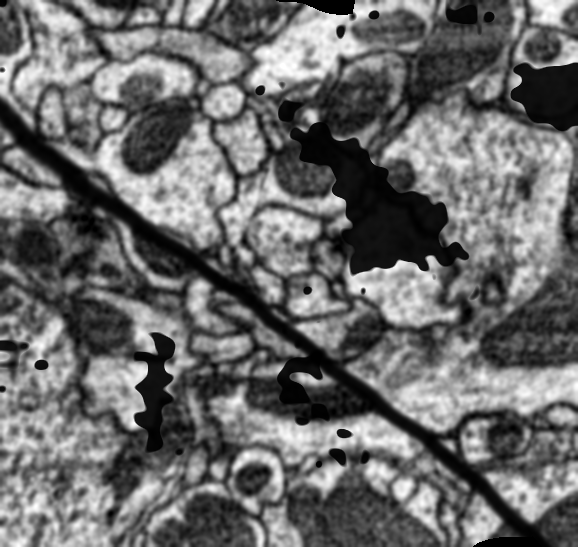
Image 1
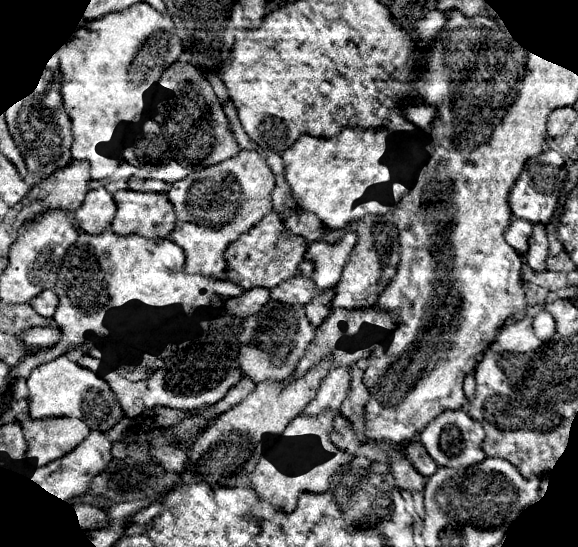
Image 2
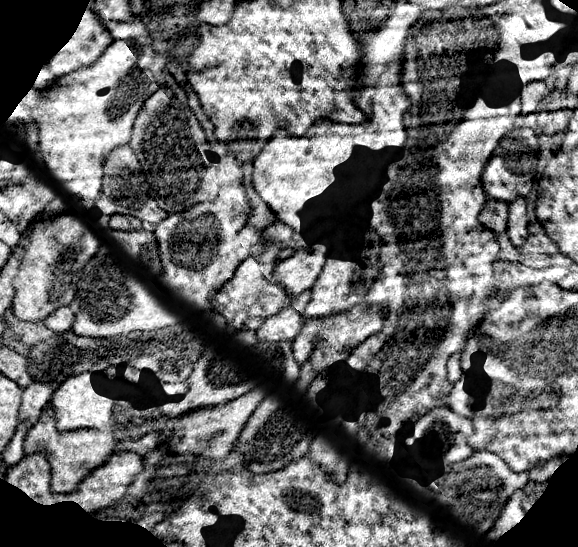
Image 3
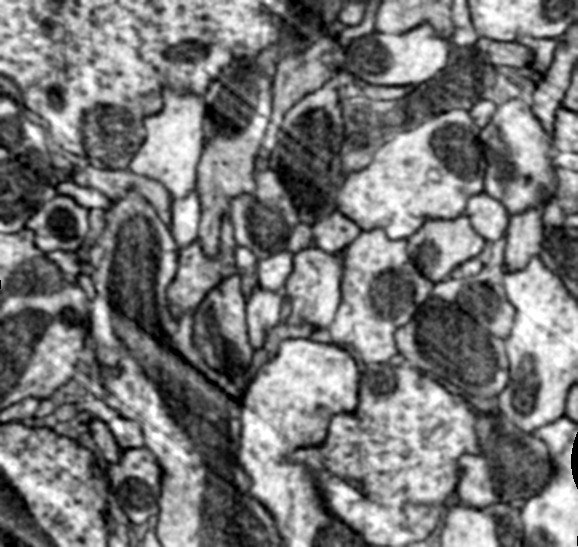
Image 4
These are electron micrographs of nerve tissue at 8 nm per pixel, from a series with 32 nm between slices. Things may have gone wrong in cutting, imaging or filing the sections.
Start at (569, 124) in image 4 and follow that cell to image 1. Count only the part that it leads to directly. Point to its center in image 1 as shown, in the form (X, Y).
(140, 16)

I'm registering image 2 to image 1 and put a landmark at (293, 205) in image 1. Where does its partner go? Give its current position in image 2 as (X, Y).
(238, 230)

